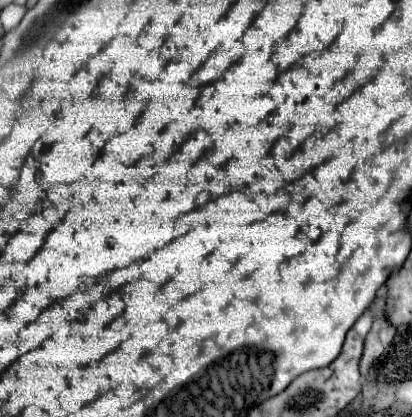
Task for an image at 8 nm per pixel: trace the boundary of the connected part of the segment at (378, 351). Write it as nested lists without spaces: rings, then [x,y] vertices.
[[[382,287],[378,291],[378,297],[370,305],[370,311],[372,311],[372,329],[366,335],[364,355],[362,355],[362,361],[360,361],[360,373],[362,375],[366,375],[368,369],[370,369],[370,365],[374,361],[378,361],[388,351],[388,347],[392,343],[392,337],[396,333],[396,327],[390,321],[386,321],[384,307],[386,307],[386,287]]]

